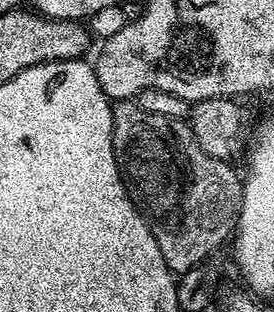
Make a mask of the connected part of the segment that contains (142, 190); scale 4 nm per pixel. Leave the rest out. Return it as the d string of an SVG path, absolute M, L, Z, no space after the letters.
M121 100L113 106L113 151L115 152L115 160L117 167L121 173L121 179L125 185L125 190L129 193L129 198L137 205L137 210L144 216L146 224L151 228L151 232L155 236L155 240L159 244L159 252L163 252L163 260L174 275L183 276L191 268L200 266L213 253L220 248L221 245L230 241L231 235L237 228L237 213L241 211L241 188L243 178L240 173L237 174L232 170L230 163L223 159L216 159L215 156L208 155L199 146L198 141L192 134L192 128L188 121L179 118L168 118L167 116L159 116L155 112L147 112L147 108L143 108L135 100Z

